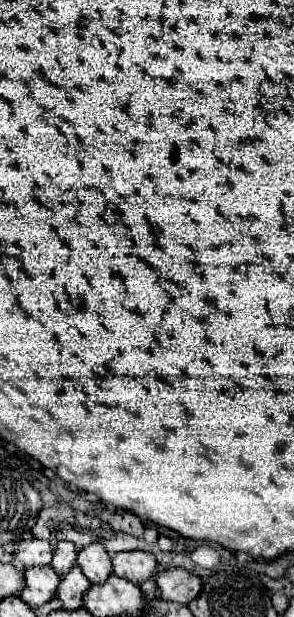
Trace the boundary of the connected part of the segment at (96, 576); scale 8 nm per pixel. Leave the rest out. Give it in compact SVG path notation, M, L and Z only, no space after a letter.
M92 543L78 553L76 563L92 583L104 583L112 575L112 559L100 543Z

